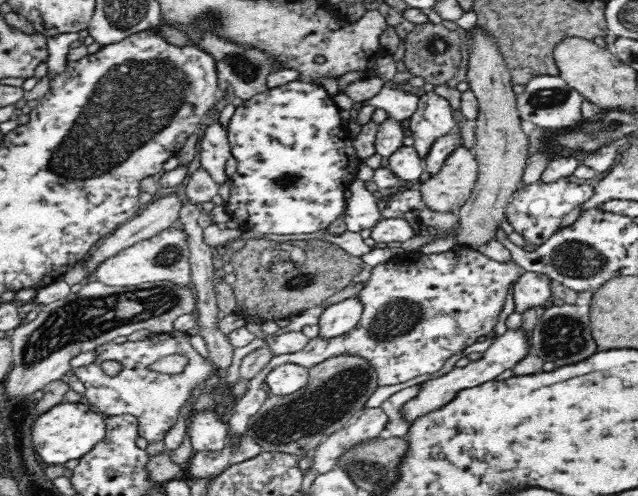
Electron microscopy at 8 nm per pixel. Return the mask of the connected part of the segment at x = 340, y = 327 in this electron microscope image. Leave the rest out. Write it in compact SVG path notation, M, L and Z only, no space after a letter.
M353 297L323 309L316 325L319 327L317 338L327 340L344 336L359 324L361 313L361 303Z

